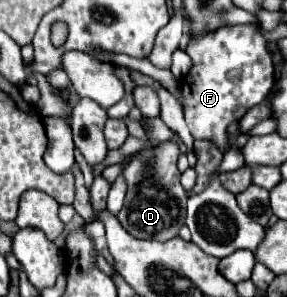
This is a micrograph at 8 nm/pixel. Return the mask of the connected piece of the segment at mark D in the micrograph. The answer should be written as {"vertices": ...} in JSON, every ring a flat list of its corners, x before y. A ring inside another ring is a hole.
{"vertices":[[164,142,160,148,146,148,138,152,134,160,126,164,124,176,128,182,128,194,116,218,134,238,166,242,178,236,178,230,184,226,188,196,180,184,180,172,176,168,178,156,178,146,174,142]]}

